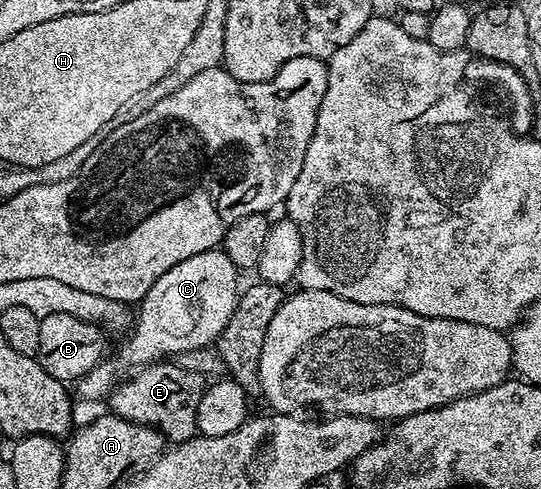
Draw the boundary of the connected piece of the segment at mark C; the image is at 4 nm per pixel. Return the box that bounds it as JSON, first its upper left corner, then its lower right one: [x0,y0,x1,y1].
[75,248,236,401]

